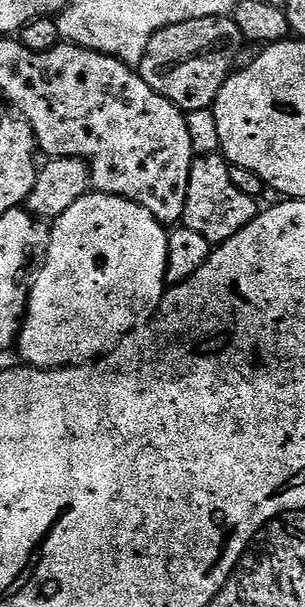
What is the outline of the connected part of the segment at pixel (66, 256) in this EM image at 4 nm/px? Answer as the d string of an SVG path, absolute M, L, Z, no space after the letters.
M91 191L81 196L64 214L60 214L53 221L50 229L50 241L48 242L48 254L44 266L34 279L34 289L30 292L30 304L26 308L26 320L22 323L22 333L18 336L17 351L22 351L22 356L31 368L69 368L75 364L89 364L102 359L106 353L112 351L129 332L133 332L143 322L149 321L157 313L162 304L162 297L168 291L166 283L166 263L168 262L168 232L161 222L150 213L131 200L125 200L119 196L109 196L103 192Z

